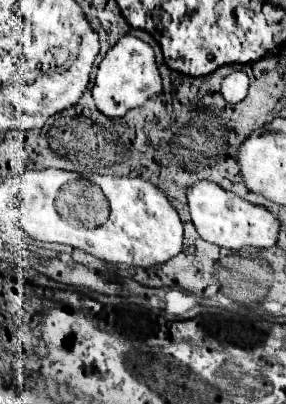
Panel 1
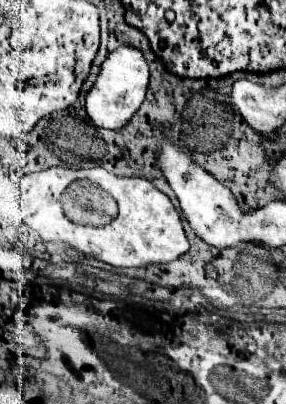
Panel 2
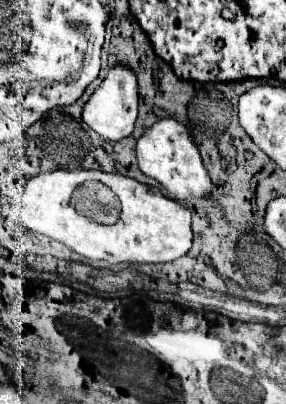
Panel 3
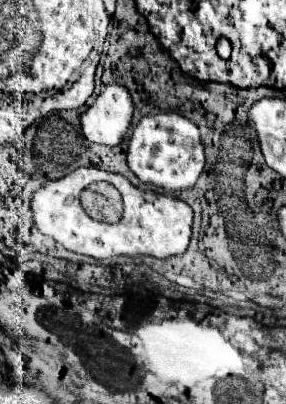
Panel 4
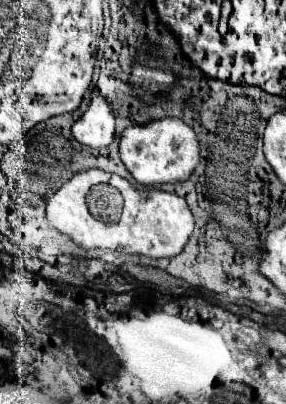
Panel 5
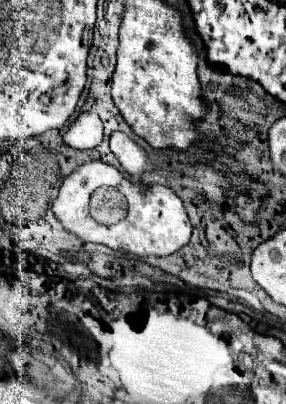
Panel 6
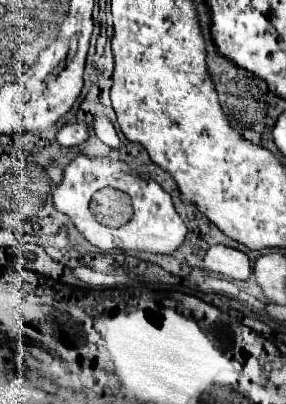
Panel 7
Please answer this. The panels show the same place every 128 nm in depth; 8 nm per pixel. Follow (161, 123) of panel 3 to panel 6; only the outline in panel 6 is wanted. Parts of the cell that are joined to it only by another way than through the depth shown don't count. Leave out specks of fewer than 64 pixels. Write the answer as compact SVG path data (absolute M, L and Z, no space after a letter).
M114 132L110 136L110 150L128 174L144 174L156 168L156 164L150 162L146 150L130 140L124 132Z

